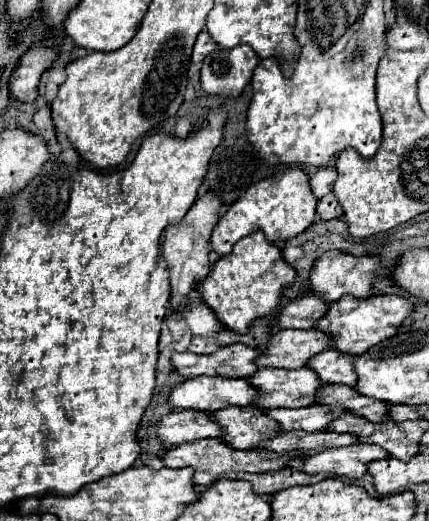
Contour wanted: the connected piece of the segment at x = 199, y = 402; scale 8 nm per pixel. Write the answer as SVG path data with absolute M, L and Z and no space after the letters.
M192 377L176 385L168 403L174 409L198 409L204 413L216 413L226 407L246 407L254 401L254 389L246 379L224 377Z

